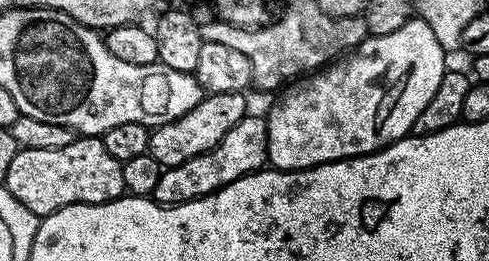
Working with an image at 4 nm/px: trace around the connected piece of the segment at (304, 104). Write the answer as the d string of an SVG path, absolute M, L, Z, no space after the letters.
M423 18L408 20L392 34L366 36L358 48L352 49L348 58L338 59L290 83L280 93L282 96L274 102L273 109L265 120L268 163L279 172L299 172L317 164L329 164L333 160L368 156L370 152L380 152L382 148L389 147L396 140L405 139L412 133L415 118L419 118L423 106L431 102L435 89L447 71L445 59L445 48L439 46L435 30L431 30L431 26Z

